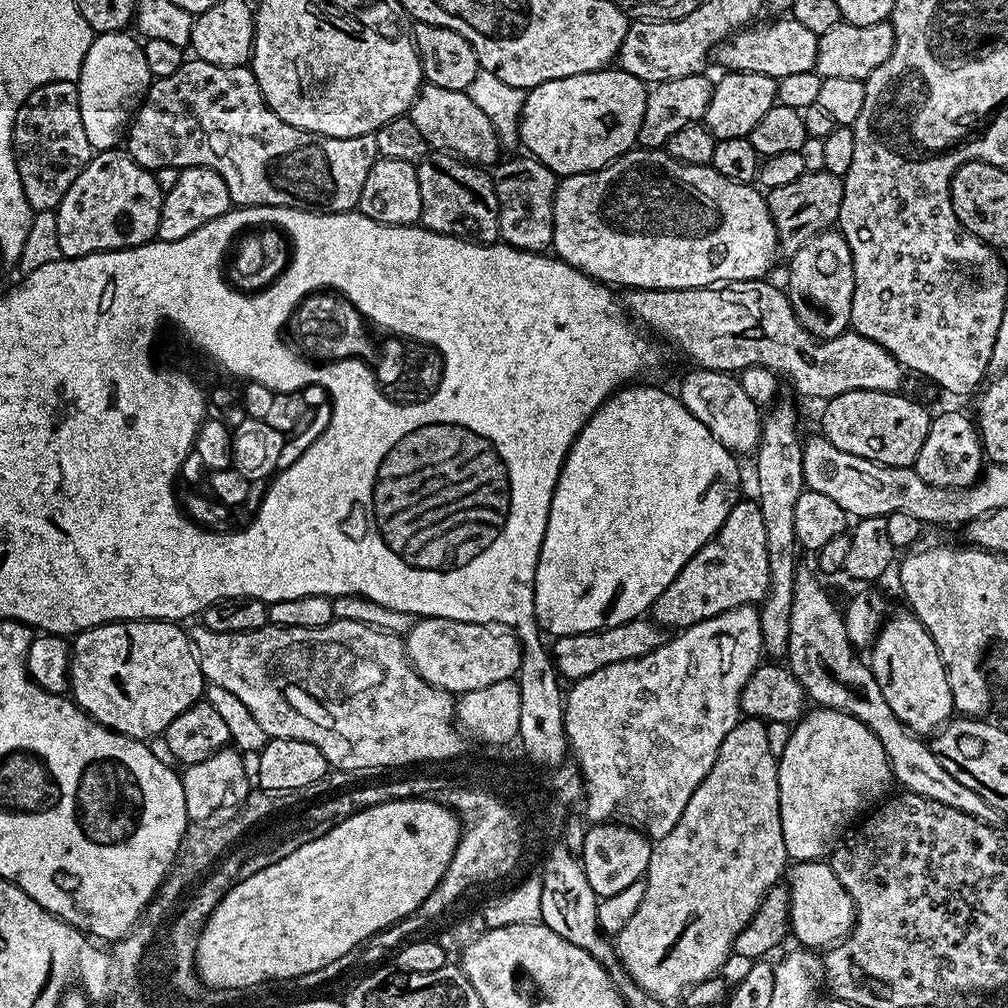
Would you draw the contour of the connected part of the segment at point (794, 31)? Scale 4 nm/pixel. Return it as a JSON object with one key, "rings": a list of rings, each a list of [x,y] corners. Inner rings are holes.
{"rings":[[[776,18],[769,28],[759,24],[741,28],[735,36],[723,40],[716,47],[714,60],[717,60],[724,70],[766,74],[773,76],[778,82],[786,78],[786,74],[803,74],[815,69],[820,38],[814,34],[814,30],[809,30],[791,18]]]}

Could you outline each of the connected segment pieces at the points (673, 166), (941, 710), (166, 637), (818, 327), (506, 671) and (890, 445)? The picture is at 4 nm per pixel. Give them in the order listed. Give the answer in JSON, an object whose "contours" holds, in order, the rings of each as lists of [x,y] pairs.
{"contours":[[[[633,147],[618,159],[610,161],[597,172],[579,172],[563,177],[556,185],[556,197],[552,203],[552,247],[551,251],[572,268],[599,280],[609,286],[625,284],[625,289],[634,288],[710,288],[734,280],[759,280],[772,264],[772,255],[777,255],[778,241],[776,227],[768,209],[765,193],[759,192],[752,184],[734,182],[722,178],[718,170],[707,164],[687,164],[670,158],[670,154],[659,148]]],[[[903,611],[897,616],[889,615],[881,623],[870,645],[870,667],[878,682],[878,690],[882,690],[882,698],[886,698],[890,710],[894,710],[909,732],[924,738],[948,723],[954,712],[952,695],[934,638],[930,638],[917,616],[912,615],[911,611]]],[[[117,620],[115,624],[100,624],[97,628],[87,628],[84,632],[75,633],[74,639],[70,644],[72,649],[72,669],[68,675],[71,699],[76,701],[76,705],[90,719],[97,720],[99,724],[106,726],[112,732],[145,742],[151,740],[153,736],[161,735],[168,729],[170,722],[174,722],[174,718],[178,718],[178,714],[182,714],[182,710],[186,710],[191,704],[197,703],[206,692],[206,681],[200,669],[198,653],[192,647],[189,633],[187,631],[183,632],[180,628],[183,627],[171,620]]],[[[836,230],[819,232],[817,236],[808,239],[798,251],[791,253],[790,260],[792,265],[788,268],[786,293],[793,306],[793,312],[797,316],[797,322],[808,331],[809,337],[817,341],[829,340],[849,331],[854,302],[854,266],[846,238]]],[[[426,616],[417,619],[416,625],[406,633],[406,651],[408,661],[427,684],[433,684],[436,688],[453,694],[482,690],[482,686],[494,686],[494,682],[511,680],[520,670],[520,640],[515,632],[503,626]]],[[[842,390],[823,405],[824,428],[822,434],[838,450],[858,458],[885,464],[887,468],[910,468],[926,442],[933,417],[916,400],[900,392],[878,390]]]]}

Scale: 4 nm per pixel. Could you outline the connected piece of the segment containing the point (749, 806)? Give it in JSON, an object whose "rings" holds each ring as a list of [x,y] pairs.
{"rings":[[[742,718],[730,730],[730,734],[726,734],[726,738],[722,738],[722,746],[718,746],[718,758],[714,758],[714,766],[710,766],[710,774],[706,774],[706,778],[702,778],[702,782],[698,782],[698,790],[694,790],[694,794],[690,794],[690,802],[686,802],[686,810],[682,810],[682,818],[678,818],[674,830],[670,830],[670,834],[666,834],[662,839],[653,843],[648,871],[643,879],[642,902],[638,906],[638,910],[634,910],[630,922],[626,922],[626,926],[622,926],[622,930],[615,933],[615,959],[618,964],[620,960],[621,966],[628,971],[625,972],[627,979],[633,980],[640,989],[650,993],[655,1000],[667,1002],[667,1000],[674,999],[675,996],[683,997],[696,984],[713,979],[718,973],[716,971],[727,962],[728,956],[733,955],[734,938],[738,938],[738,934],[742,934],[742,930],[750,922],[750,918],[754,918],[754,914],[760,909],[760,902],[764,895],[775,884],[781,883],[782,877],[789,867],[786,838],[782,834],[782,818],[780,817],[780,791],[778,790],[778,770],[776,769],[778,756],[770,750],[767,730],[768,724],[762,719]]]}

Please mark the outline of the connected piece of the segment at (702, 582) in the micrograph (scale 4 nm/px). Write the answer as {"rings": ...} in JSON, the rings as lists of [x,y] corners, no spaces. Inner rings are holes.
{"rings":[[[755,499],[736,501],[726,522],[682,566],[682,570],[658,594],[650,609],[651,619],[665,630],[683,630],[703,620],[714,618],[738,606],[759,605],[770,582],[770,566],[766,562],[766,526],[762,526],[762,510]]]}

